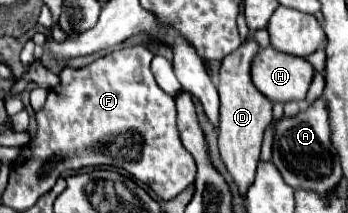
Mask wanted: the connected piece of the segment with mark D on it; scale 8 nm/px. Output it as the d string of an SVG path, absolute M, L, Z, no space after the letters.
M254 38L244 40L238 50L228 54L222 60L220 68L220 84L218 84L218 94L220 94L220 122L218 122L218 146L222 160L230 174L234 176L238 188L242 194L246 194L248 186L254 180L254 170L256 162L260 158L260 144L262 144L262 134L264 128L272 122L272 102L256 90L250 78L250 66L254 60L254 54L258 54L260 46Z

